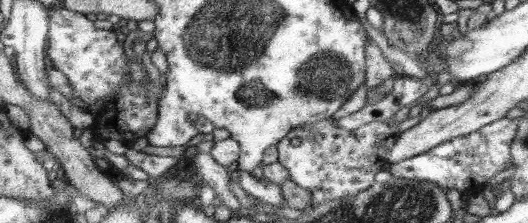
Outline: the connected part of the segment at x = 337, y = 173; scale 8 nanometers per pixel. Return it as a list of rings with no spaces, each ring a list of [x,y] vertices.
[[[325,117],[316,123],[303,123],[300,127],[289,131],[289,134],[277,143],[278,162],[289,171],[289,178],[293,182],[312,192],[312,207],[322,205],[325,201],[352,197],[375,184],[375,174],[388,162],[389,152],[396,145],[397,139],[400,139],[399,126],[397,121],[391,123],[391,119],[387,119],[373,121],[357,130],[348,131],[338,127],[333,117]]]

